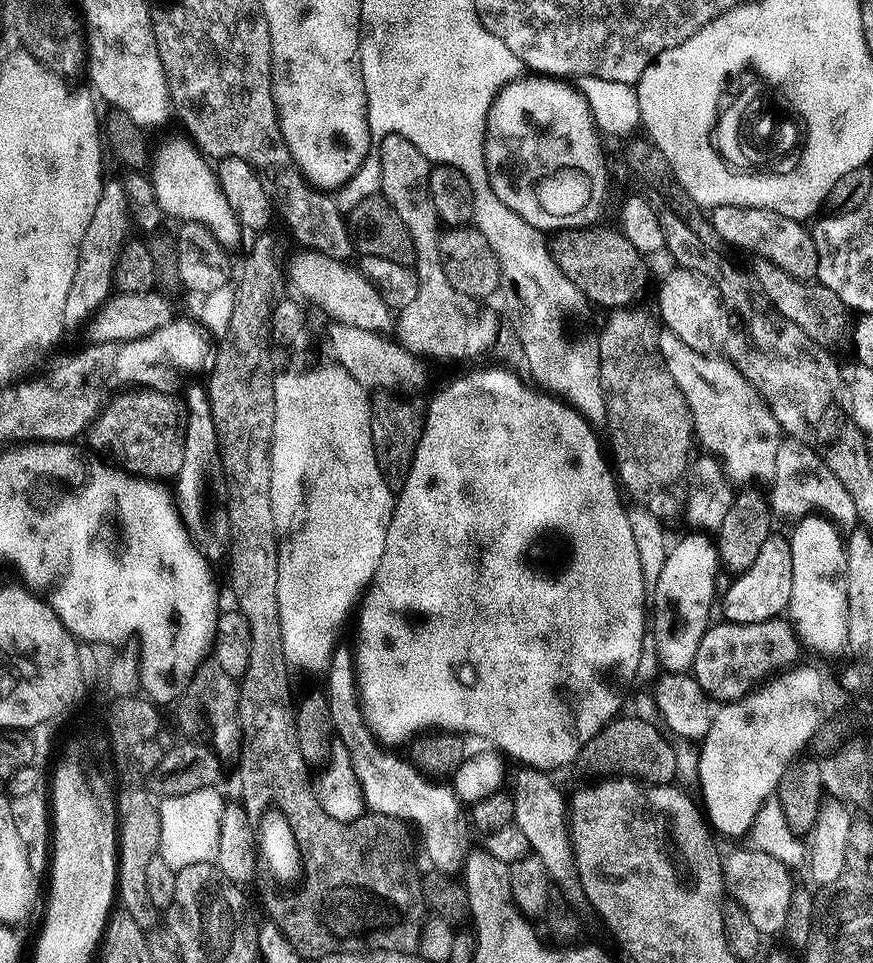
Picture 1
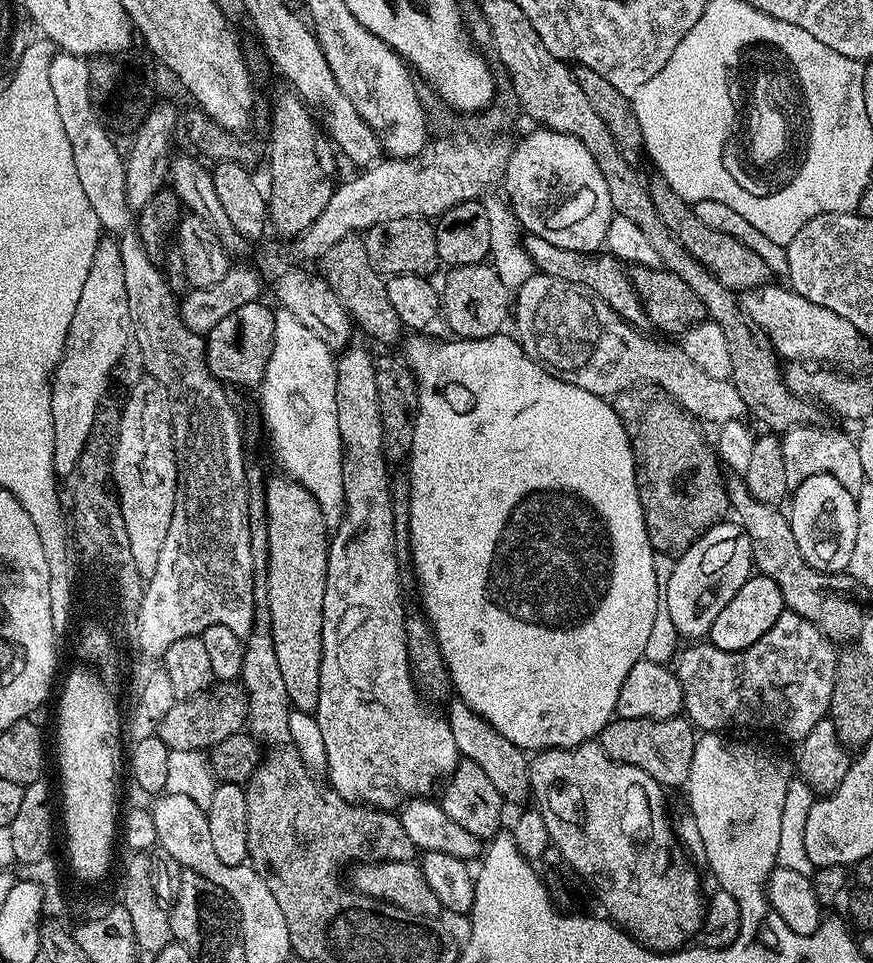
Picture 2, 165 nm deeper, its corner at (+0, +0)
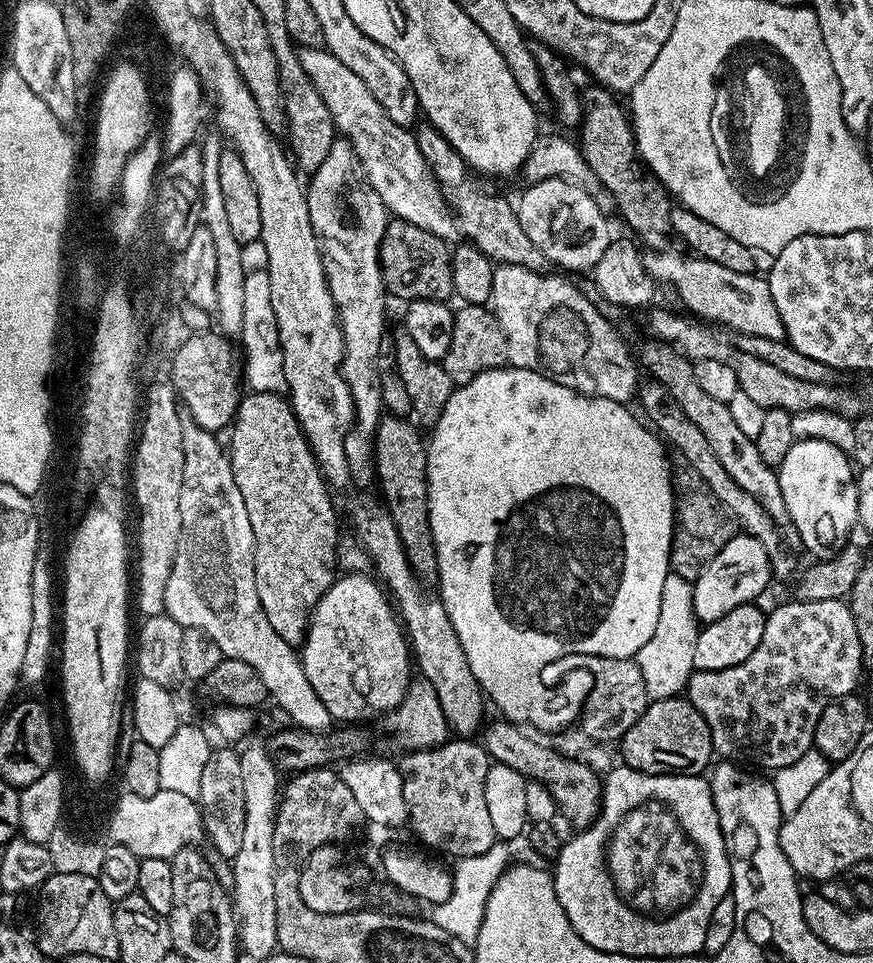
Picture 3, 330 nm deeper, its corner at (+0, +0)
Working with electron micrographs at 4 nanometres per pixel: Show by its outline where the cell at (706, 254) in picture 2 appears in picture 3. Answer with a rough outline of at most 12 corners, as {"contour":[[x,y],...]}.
{"contour":[[582,92],[580,152],[645,249],[674,236],[668,189],[646,171],[629,113]]}

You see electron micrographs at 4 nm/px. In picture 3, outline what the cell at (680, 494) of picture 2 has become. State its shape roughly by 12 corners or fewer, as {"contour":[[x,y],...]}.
{"contour":[[692,474],[675,489],[671,571],[691,582],[738,535]]}

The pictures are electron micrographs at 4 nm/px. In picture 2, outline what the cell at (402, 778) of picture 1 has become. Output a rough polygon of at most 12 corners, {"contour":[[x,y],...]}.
{"contour":[[373,353],[336,362],[344,515],[316,721],[327,783],[396,810],[462,757],[406,650]]}

